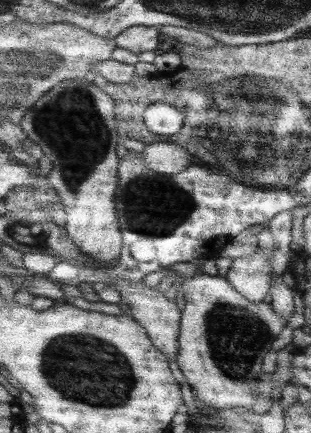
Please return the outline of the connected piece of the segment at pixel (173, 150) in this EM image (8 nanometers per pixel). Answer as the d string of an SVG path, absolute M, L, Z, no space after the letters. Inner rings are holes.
M156 142L148 144L144 152L140 152L146 166L156 170L158 174L170 174L176 176L190 166L190 152L184 150L178 144L166 144L166 142Z

